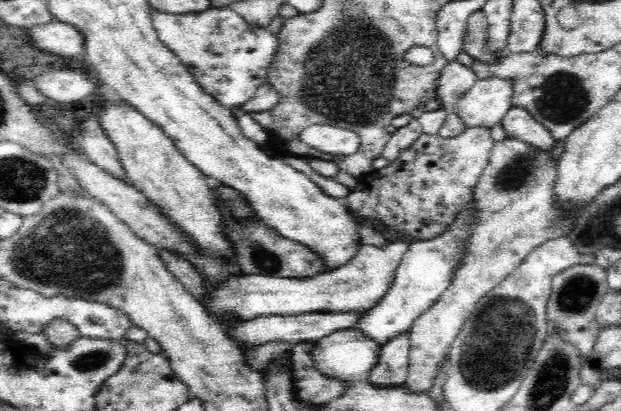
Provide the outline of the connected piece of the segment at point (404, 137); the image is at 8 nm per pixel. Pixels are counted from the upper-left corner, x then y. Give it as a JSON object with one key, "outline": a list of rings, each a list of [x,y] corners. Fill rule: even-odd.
{"outline":[[[415,118],[406,127],[392,130],[389,142],[384,148],[384,153],[378,159],[373,160],[373,169],[381,170],[393,161],[396,161],[401,151],[409,149],[419,139],[422,133],[422,126],[419,119]]]}

